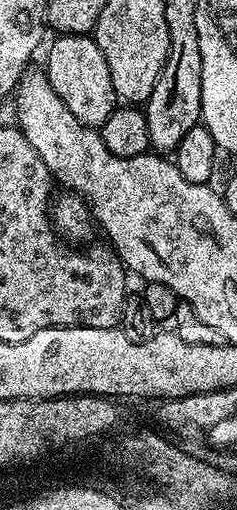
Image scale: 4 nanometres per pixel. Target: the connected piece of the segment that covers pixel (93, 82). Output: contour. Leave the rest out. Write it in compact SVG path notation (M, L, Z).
M67 33L56 38L58 41L49 49L49 58L43 65L44 72L49 75L49 82L63 99L67 111L75 115L90 127L99 127L113 114L119 98L115 95L115 87L111 87L111 71L107 71L107 59L103 59L103 51L99 51L97 42L92 36L79 33Z

